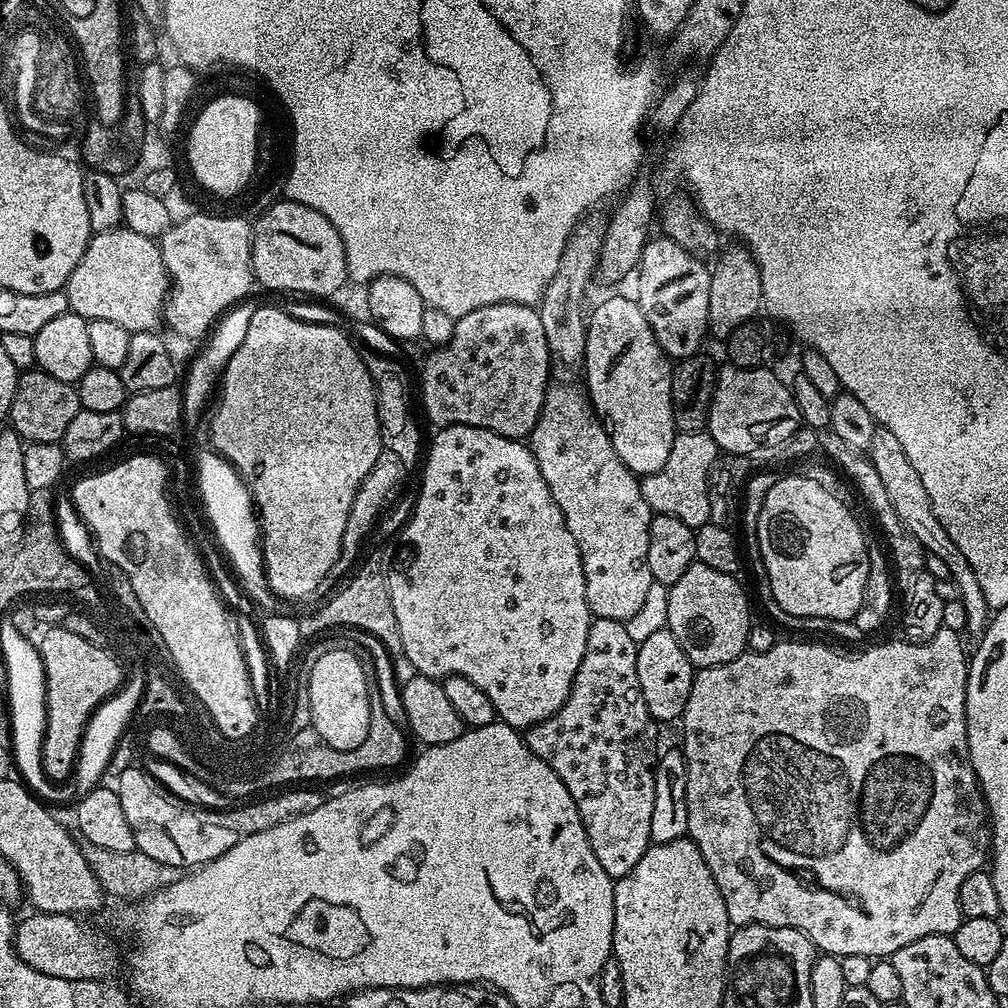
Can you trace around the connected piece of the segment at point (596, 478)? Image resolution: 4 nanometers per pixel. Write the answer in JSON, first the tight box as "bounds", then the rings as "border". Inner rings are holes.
{"bounds":[530,383,654,622],"border":[[[553,383],[544,393],[544,405],[532,431],[530,447],[532,457],[538,462],[538,470],[542,470],[542,478],[546,478],[550,494],[554,494],[554,502],[558,502],[558,510],[562,510],[562,518],[566,518],[566,526],[570,526],[570,534],[574,534],[574,542],[578,542],[582,574],[586,578],[586,598],[593,617],[626,622],[638,614],[654,582],[648,565],[654,513],[646,498],[642,498],[640,480],[618,458],[608,429],[594,415],[587,395],[572,384]]]}

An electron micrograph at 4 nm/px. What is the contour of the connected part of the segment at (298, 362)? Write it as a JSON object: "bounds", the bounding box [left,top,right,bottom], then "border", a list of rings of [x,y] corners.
{"bounds":[214,306,382,602],"border":[[[258,306],[254,310],[254,318],[250,318],[250,326],[246,330],[246,338],[240,340],[238,350],[234,350],[230,362],[224,368],[222,383],[218,388],[218,396],[220,392],[220,405],[215,405],[214,408],[216,412],[216,444],[220,444],[220,448],[224,448],[224,452],[228,452],[228,456],[232,456],[232,460],[236,460],[236,464],[240,464],[240,468],[244,468],[244,476],[248,476],[248,480],[252,480],[252,488],[256,488],[256,500],[260,500],[260,508],[264,508],[264,532],[268,532],[268,572],[272,572],[272,584],[276,584],[276,588],[280,588],[280,592],[288,592],[289,602],[300,602],[300,592],[315,593],[320,588],[322,578],[326,578],[330,566],[334,566],[334,562],[338,558],[340,547],[342,546],[342,534],[346,530],[346,518],[350,514],[350,506],[354,502],[356,487],[360,485],[362,478],[366,478],[366,474],[370,474],[370,466],[374,466],[374,462],[382,450],[380,423],[378,422],[378,410],[376,409],[376,387],[364,365],[361,349],[356,349],[352,345],[351,338],[346,333],[339,332],[339,330],[339,327],[330,324],[308,324],[306,321],[296,320],[284,308],[264,308],[264,306]]]}

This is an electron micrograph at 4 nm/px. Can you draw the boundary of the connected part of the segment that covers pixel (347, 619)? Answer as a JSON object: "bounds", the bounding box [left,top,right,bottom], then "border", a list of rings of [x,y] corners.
{"bounds":[298,544,418,687],"border":[[[384,544],[374,549],[368,558],[359,565],[360,570],[340,588],[326,604],[316,612],[298,618],[299,634],[303,639],[311,639],[322,633],[339,628],[356,628],[376,638],[388,652],[393,664],[392,672],[397,687],[403,687],[418,673],[413,663],[404,656],[402,638],[399,637],[398,622],[394,615],[394,608],[390,603],[389,578],[394,570],[394,548]]]}

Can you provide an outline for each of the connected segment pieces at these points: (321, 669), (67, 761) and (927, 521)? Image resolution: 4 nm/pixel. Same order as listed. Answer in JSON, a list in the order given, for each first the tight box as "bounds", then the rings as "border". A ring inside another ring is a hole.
[{"bounds":[306,651,370,750],"border":[[[331,651],[325,654],[318,662],[314,662],[307,669],[306,679],[309,682],[310,710],[312,711],[311,727],[322,730],[320,735],[325,744],[334,750],[354,750],[362,746],[366,739],[366,730],[370,730],[370,694],[366,694],[366,674],[362,674],[362,666],[358,658],[349,651]]]},{"bounds":[38,626,122,782],"border":[[[56,626],[52,632],[38,638],[41,660],[45,668],[47,712],[45,714],[44,748],[41,764],[53,782],[64,782],[73,773],[80,755],[80,743],[96,709],[113,695],[122,684],[120,661],[106,650],[78,634]]]},{"bounds":[866,427,990,634],"border":[[[877,427],[876,433],[873,434],[866,456],[882,478],[883,489],[886,490],[886,495],[890,498],[890,503],[894,506],[894,511],[902,520],[906,530],[918,540],[925,553],[938,554],[938,558],[942,558],[942,562],[950,566],[951,583],[956,584],[957,590],[964,595],[964,620],[968,623],[969,630],[976,632],[975,634],[983,633],[988,627],[990,609],[982,594],[982,586],[978,586],[978,578],[974,578],[974,570],[970,570],[970,562],[966,554],[962,554],[962,550],[954,546],[954,538],[950,538],[950,534],[946,534],[946,526],[938,522],[930,506],[930,494],[926,494],[926,486],[922,486],[922,478],[918,478],[918,470],[910,466],[910,458],[902,454],[902,446],[898,446],[898,440],[894,438],[894,434],[890,434],[882,427]]]}]

